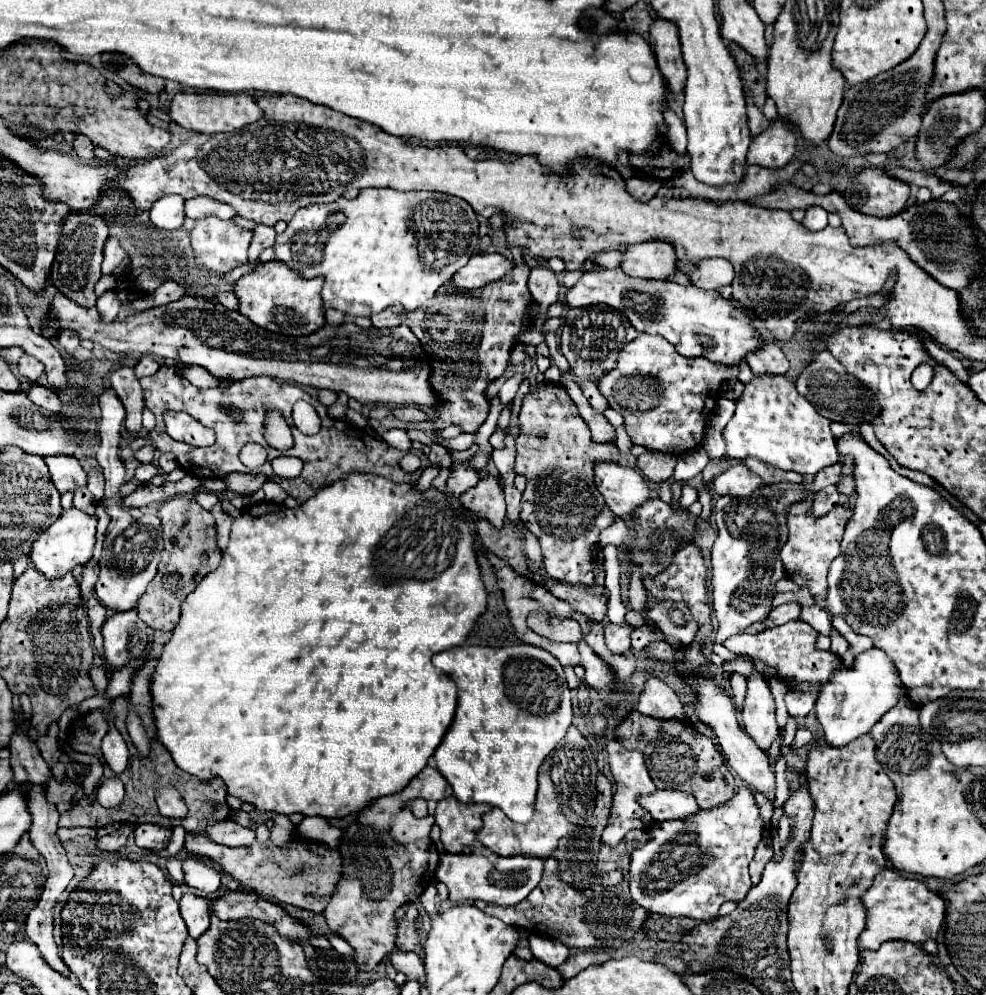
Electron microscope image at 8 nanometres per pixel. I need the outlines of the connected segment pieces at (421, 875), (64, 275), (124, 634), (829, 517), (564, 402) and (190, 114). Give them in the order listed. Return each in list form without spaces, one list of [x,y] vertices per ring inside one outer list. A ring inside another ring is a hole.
[[[426,766],[402,792],[384,796],[366,808],[342,836],[338,850],[344,860],[344,876],[324,910],[324,918],[330,930],[352,946],[358,970],[374,970],[382,958],[394,950],[394,912],[402,904],[420,898],[434,880],[440,860],[436,846],[432,846],[428,838],[434,818],[414,818],[408,802],[416,798],[428,802],[444,800],[452,796],[452,790],[446,786],[444,776],[436,768]]]
[[[84,210],[70,212],[62,220],[62,234],[58,240],[58,252],[56,252],[56,260],[52,264],[50,280],[58,292],[72,298],[80,306],[96,304],[94,284],[100,278],[100,266],[102,266],[102,258],[104,258],[102,252],[104,252],[104,244],[106,244],[108,236],[110,236],[108,224],[98,214],[88,214]]]
[[[136,610],[114,612],[102,626],[106,662],[114,668],[140,656],[148,644],[148,626],[140,622]]]
[[[810,492],[788,508],[788,512],[786,512],[788,514],[786,516],[788,518],[788,542],[780,550],[780,558],[784,562],[786,576],[794,584],[806,586],[812,596],[820,596],[828,586],[828,582],[826,582],[828,568],[830,568],[832,560],[840,556],[842,534],[844,534],[848,520],[852,518],[852,510],[844,508],[844,506],[836,506],[834,510],[830,510],[830,514],[814,516],[812,504],[814,504],[814,494]]]
[[[538,382],[536,392],[528,392],[524,396],[520,408],[520,426],[522,432],[516,440],[516,464],[514,472],[526,476],[526,490],[522,492],[522,510],[520,518],[530,532],[534,532],[542,546],[544,568],[552,580],[566,584],[582,584],[594,586],[592,572],[592,546],[598,542],[598,536],[604,528],[614,522],[612,510],[606,506],[602,494],[594,486],[594,462],[598,460],[618,460],[616,444],[598,444],[592,442],[590,430],[586,422],[580,418],[576,404],[568,396],[568,392],[558,384]]]
[[[178,92],[174,94],[170,106],[168,106],[168,116],[172,122],[180,124],[186,130],[194,130],[198,134],[218,134],[218,132],[232,132],[238,130],[246,124],[258,122],[262,118],[262,110],[254,102],[252,96],[248,94],[184,94]]]

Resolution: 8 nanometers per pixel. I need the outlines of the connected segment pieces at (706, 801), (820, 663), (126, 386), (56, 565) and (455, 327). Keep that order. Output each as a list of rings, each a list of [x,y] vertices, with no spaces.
[[[632,712],[628,722],[620,722],[616,728],[616,738],[624,748],[640,750],[646,756],[646,766],[656,788],[690,792],[700,808],[720,806],[736,792],[736,780],[712,740],[704,734],[694,736],[680,722],[656,722],[640,712]]]
[[[792,620],[792,622],[786,622],[784,626],[764,630],[764,632],[754,634],[754,636],[750,636],[750,634],[730,636],[724,642],[724,646],[734,654],[748,654],[748,656],[764,660],[766,664],[770,664],[778,672],[778,676],[788,686],[796,686],[796,684],[802,684],[802,682],[826,684],[828,678],[832,676],[832,672],[840,668],[840,658],[834,652],[816,650],[816,646],[814,646],[816,638],[818,638],[818,632],[812,630],[812,626],[808,626],[800,620]]]
[[[128,366],[112,370],[110,386],[112,386],[112,390],[116,392],[116,396],[122,400],[122,404],[126,408],[124,428],[132,434],[138,434],[142,430],[144,400],[142,400],[142,388],[140,388],[140,382],[138,382],[134,370],[128,368]]]
[[[70,508],[64,510],[62,516],[32,542],[28,558],[46,580],[60,580],[68,572],[72,572],[78,564],[86,564],[92,558],[94,542],[96,542],[96,516],[88,516],[76,508]]]
[[[508,274],[472,292],[448,288],[446,294],[438,296],[438,312],[408,312],[408,326],[430,358],[430,388],[436,390],[440,400],[440,404],[434,408],[434,428],[456,424],[462,428],[462,432],[470,434],[476,432],[488,416],[486,388],[492,380],[498,380],[504,374],[514,336],[528,328],[528,298],[522,294],[526,292],[526,278],[522,278],[522,282],[508,284],[506,276]]]

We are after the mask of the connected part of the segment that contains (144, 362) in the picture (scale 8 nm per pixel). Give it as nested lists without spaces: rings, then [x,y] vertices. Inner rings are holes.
[[[142,356],[134,370],[136,370],[138,376],[152,376],[158,368],[160,368],[160,364],[158,364],[158,360],[154,356]]]

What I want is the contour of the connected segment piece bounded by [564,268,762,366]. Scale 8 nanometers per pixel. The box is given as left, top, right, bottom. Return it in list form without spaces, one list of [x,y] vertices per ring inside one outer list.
[[[620,268],[586,272],[578,284],[566,290],[566,306],[592,306],[606,304],[628,316],[638,332],[658,334],[666,338],[682,356],[702,356],[722,366],[738,366],[750,352],[762,346],[762,338],[756,332],[748,314],[736,306],[736,302],[722,298],[718,290],[702,290],[696,286],[680,286],[666,280],[642,280],[628,278]]]

